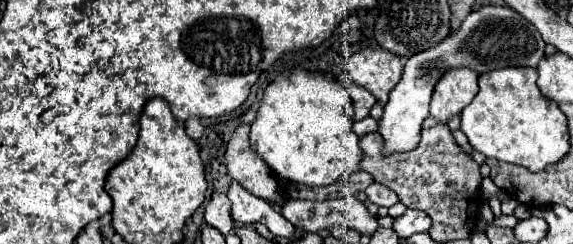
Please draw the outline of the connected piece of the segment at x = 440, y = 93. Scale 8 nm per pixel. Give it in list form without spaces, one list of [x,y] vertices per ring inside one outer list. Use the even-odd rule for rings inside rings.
[[[466,67],[450,69],[446,75],[438,81],[432,103],[430,103],[430,115],[446,125],[452,117],[460,115],[462,109],[476,97],[478,93],[478,73]]]

